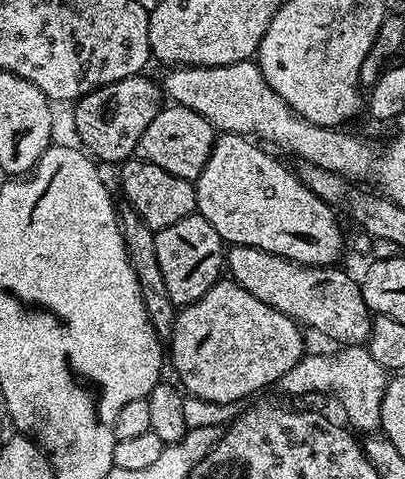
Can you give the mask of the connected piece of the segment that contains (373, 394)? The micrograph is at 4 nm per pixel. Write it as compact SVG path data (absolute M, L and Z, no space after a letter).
M344 346L328 354L307 353L275 383L275 389L290 396L304 396L312 392L328 392L338 398L347 425L357 433L375 433L382 423L382 400L389 382L389 373L371 358L367 347Z

